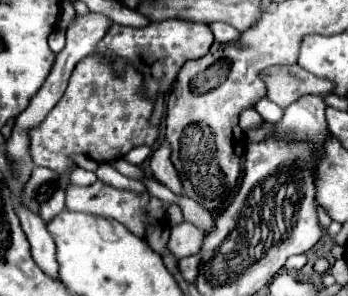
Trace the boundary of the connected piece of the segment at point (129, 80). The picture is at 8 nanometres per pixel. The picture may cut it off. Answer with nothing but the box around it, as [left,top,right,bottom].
[30,55,158,171]

